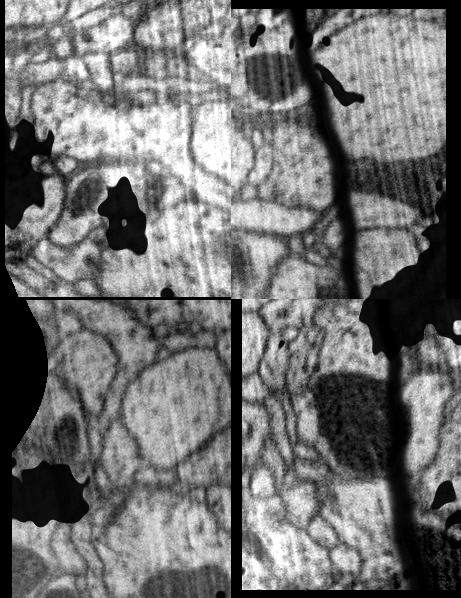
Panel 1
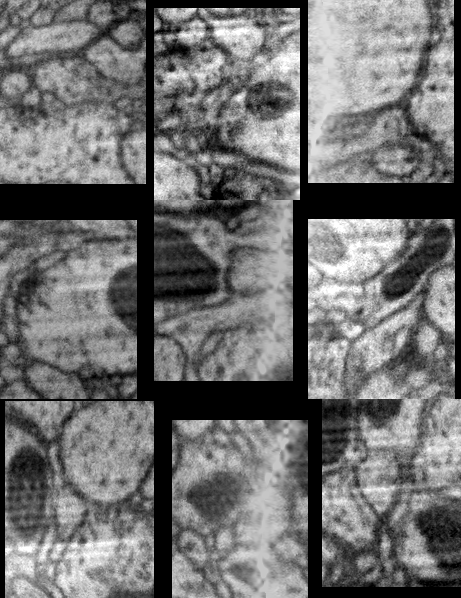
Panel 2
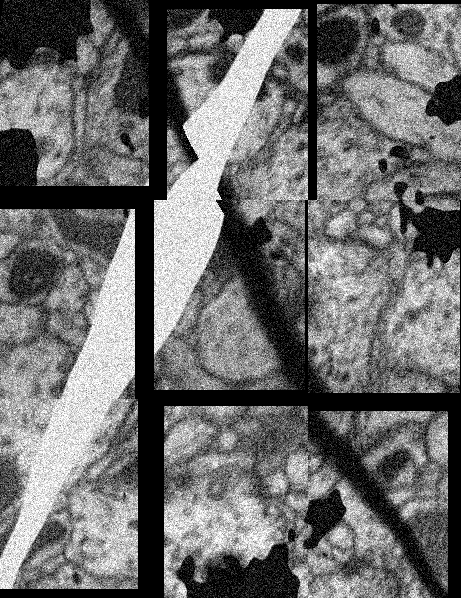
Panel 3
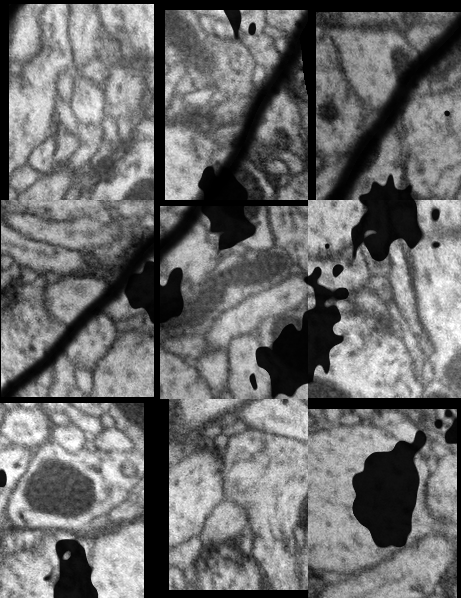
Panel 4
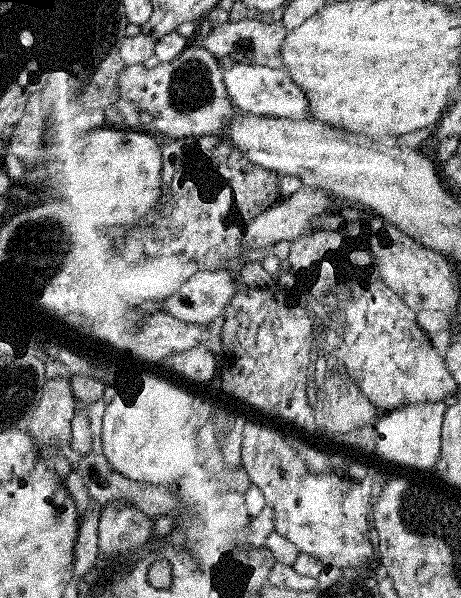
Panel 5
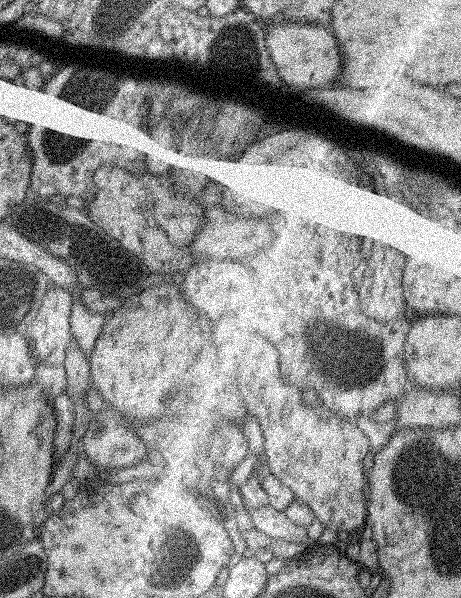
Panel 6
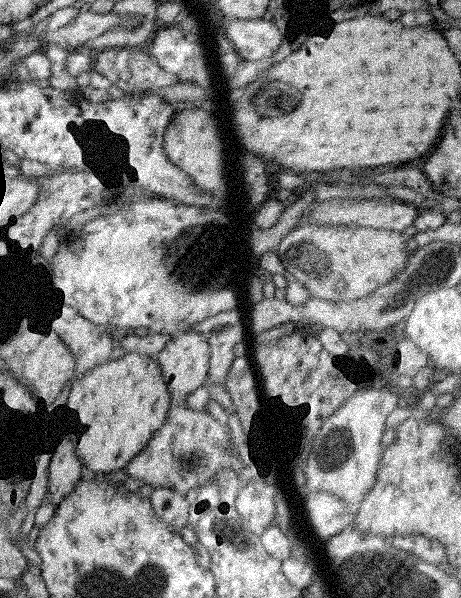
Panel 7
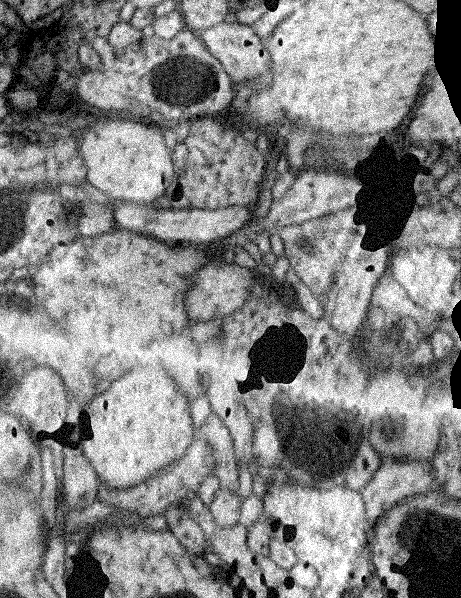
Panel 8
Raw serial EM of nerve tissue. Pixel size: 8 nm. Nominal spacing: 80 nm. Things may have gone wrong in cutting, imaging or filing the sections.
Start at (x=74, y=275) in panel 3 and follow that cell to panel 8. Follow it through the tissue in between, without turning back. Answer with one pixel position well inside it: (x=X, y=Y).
(x=42, y=401)

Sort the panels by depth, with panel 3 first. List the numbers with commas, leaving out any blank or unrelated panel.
3, 5, 6, 4, 8, 1, 7, 2

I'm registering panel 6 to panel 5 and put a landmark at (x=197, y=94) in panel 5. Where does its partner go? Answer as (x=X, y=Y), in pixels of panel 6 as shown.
(x=243, y=60)

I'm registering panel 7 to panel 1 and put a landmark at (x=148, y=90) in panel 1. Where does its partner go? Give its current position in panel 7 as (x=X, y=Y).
(x=113, y=92)

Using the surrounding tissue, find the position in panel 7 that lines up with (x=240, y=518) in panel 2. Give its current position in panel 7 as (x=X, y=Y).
(x=219, y=482)

